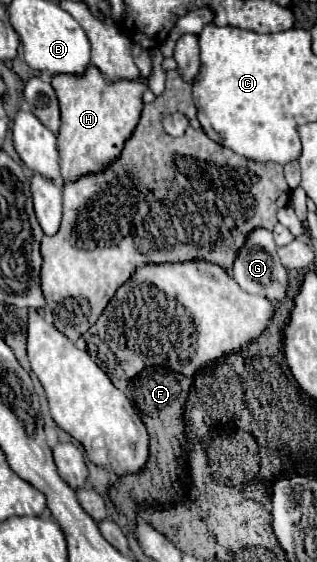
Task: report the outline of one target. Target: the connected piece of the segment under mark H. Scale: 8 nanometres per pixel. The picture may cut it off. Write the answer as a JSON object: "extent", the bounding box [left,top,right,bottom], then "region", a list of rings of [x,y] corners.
{"extent":[52,64,148,182],"region":[[[92,64],[84,76],[52,76],[52,86],[60,100],[62,112],[58,148],[64,182],[72,182],[86,172],[106,168],[120,156],[124,142],[134,132],[144,106],[142,94],[148,86],[144,80],[120,80],[120,84],[108,84],[108,80],[104,80]]]}

